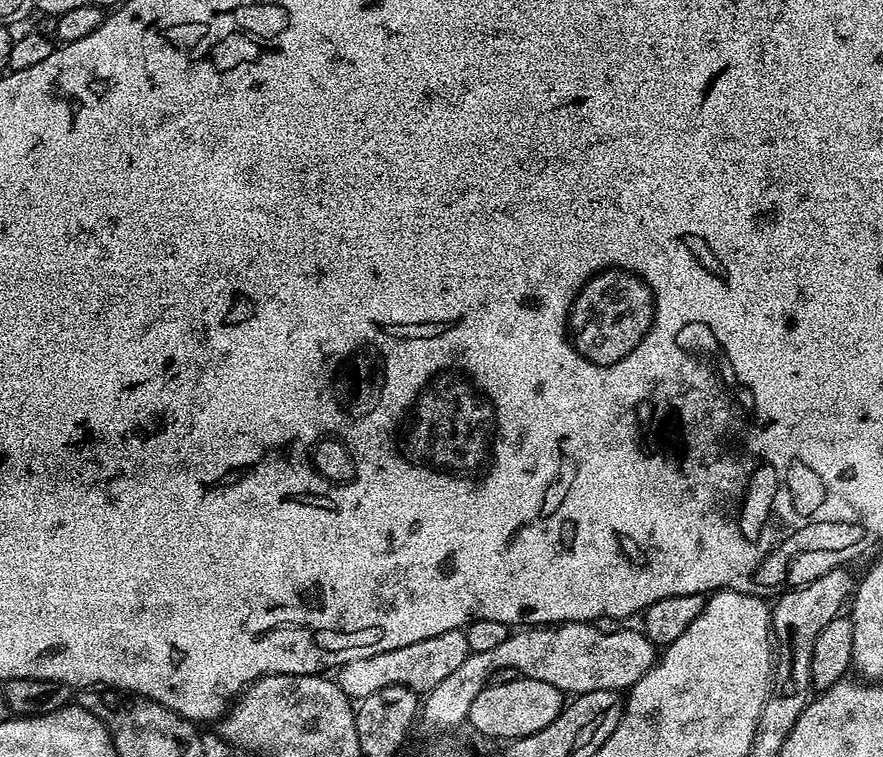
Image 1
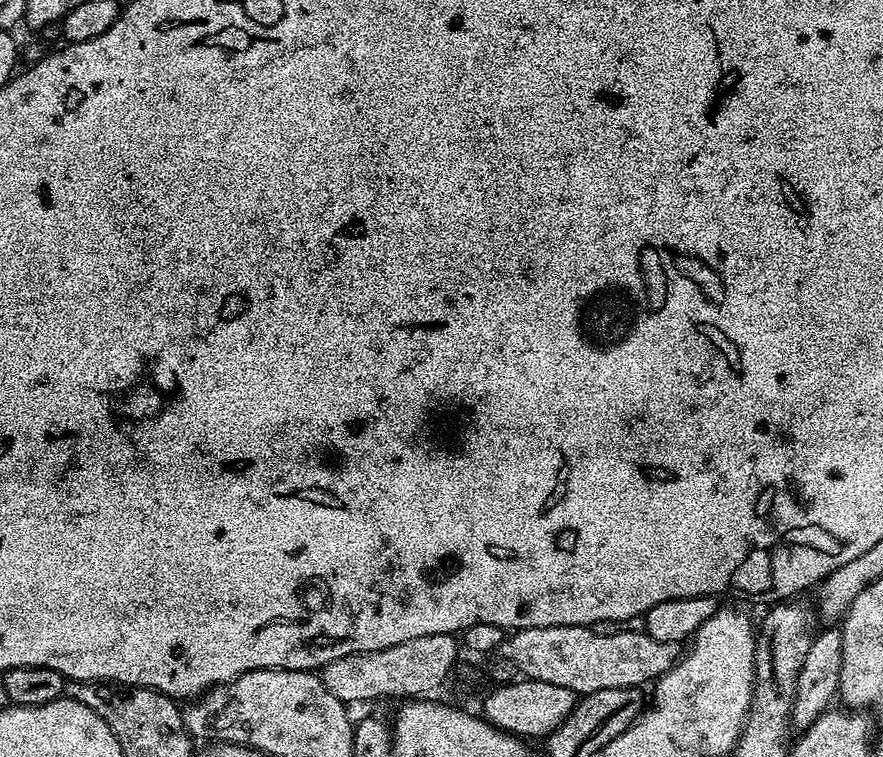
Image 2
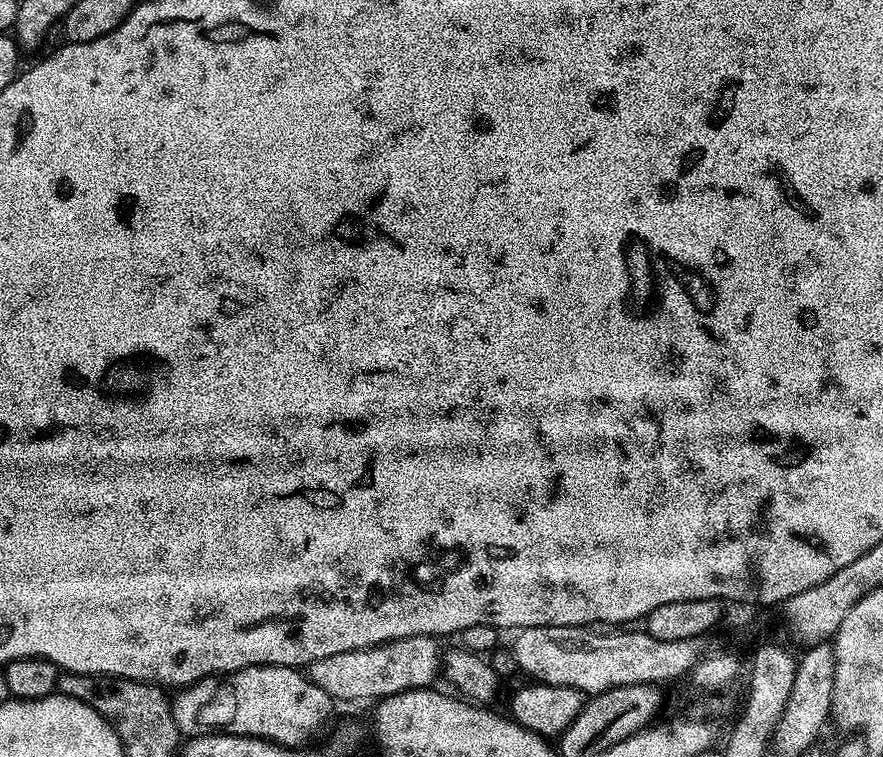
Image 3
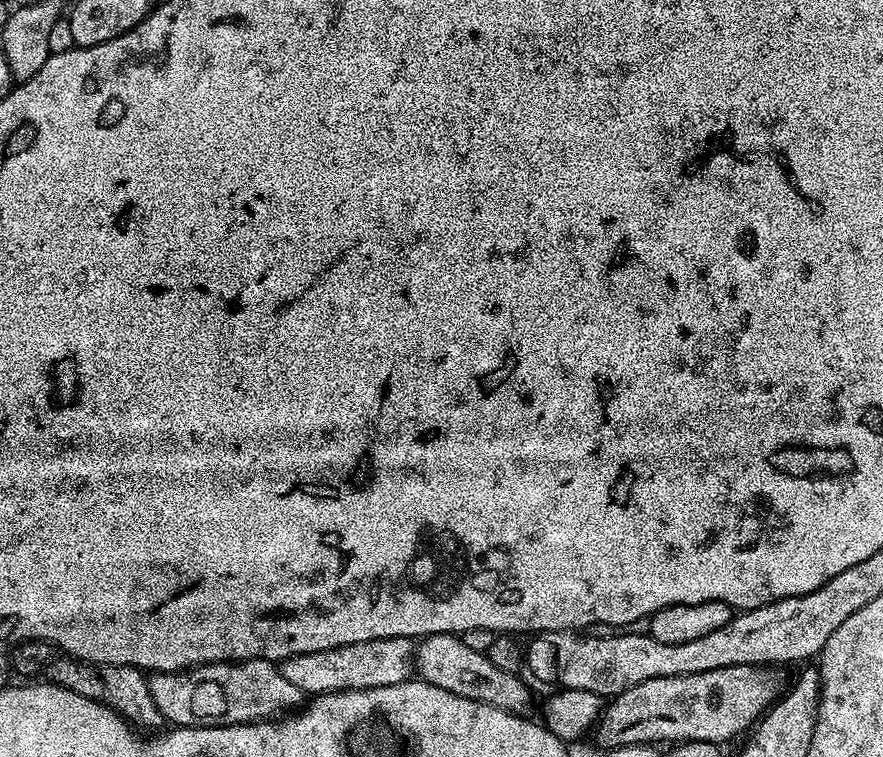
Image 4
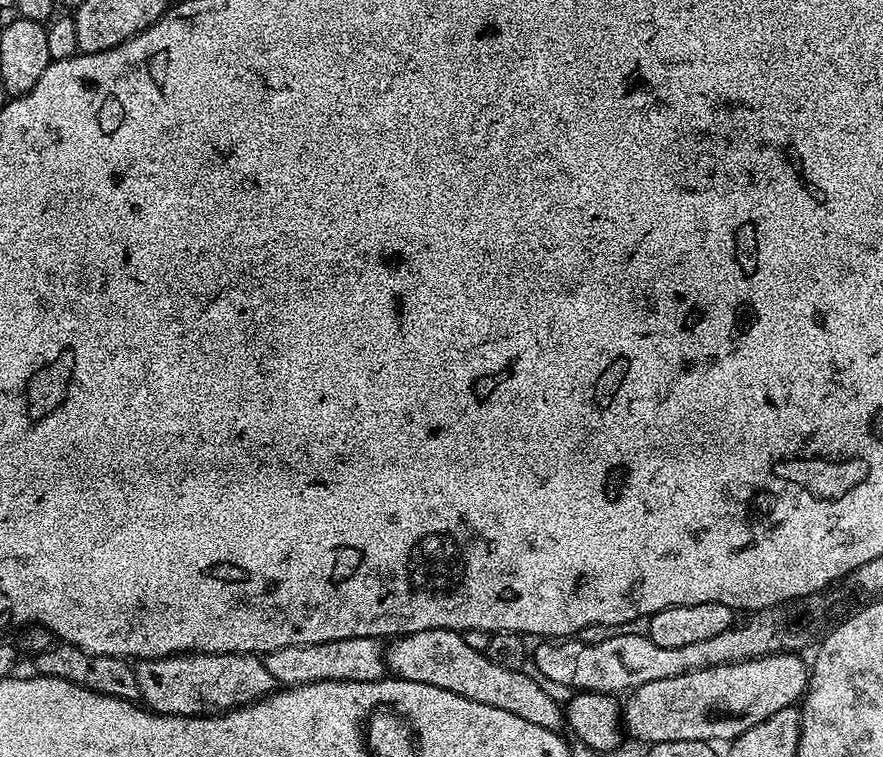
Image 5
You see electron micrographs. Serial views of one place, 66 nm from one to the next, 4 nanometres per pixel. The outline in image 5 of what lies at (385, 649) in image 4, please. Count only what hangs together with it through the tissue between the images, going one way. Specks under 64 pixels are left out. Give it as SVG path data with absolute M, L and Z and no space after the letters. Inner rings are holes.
M355 636L345 640L331 640L330 642L318 642L317 644L303 644L302 646L282 646L282 650L274 650L263 657L266 670L275 678L277 685L295 686L297 684L309 684L310 682L338 682L339 680L357 680L358 682L370 682L382 680L386 676L386 660L381 641L374 636Z

